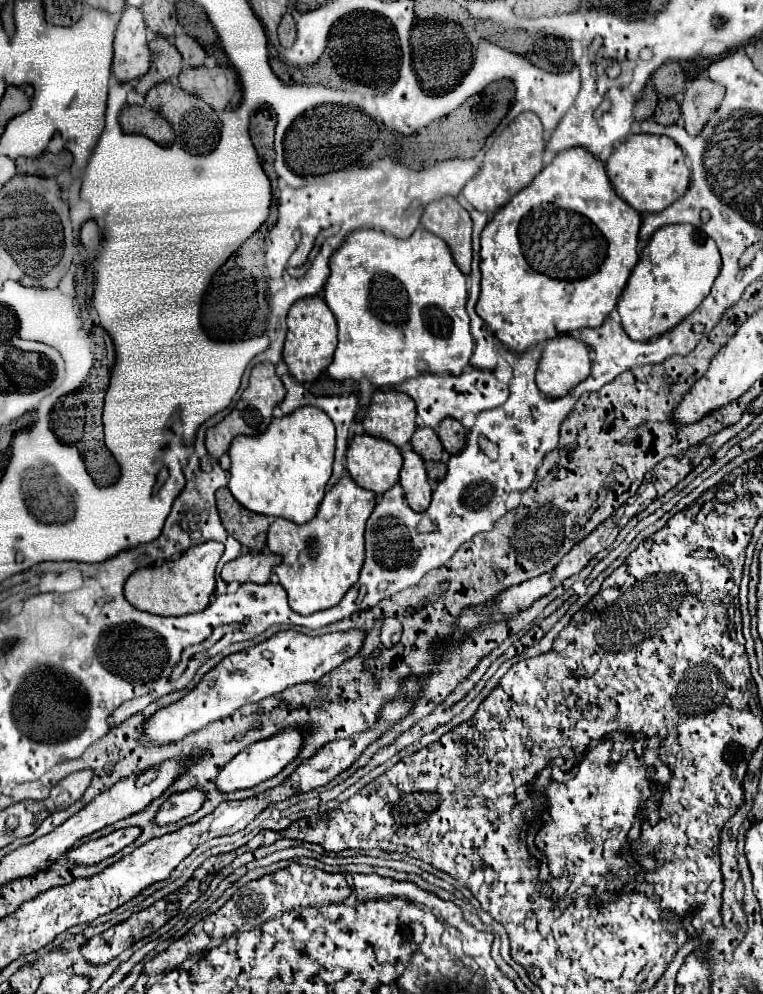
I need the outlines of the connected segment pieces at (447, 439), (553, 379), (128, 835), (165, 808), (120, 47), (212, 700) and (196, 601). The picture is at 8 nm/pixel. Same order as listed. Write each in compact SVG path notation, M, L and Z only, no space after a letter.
M451 417L441 421L441 425L437 429L437 435L439 435L445 451L451 453L451 455L459 453L465 447L465 441L467 441L467 429Z
M561 335L547 341L539 361L537 387L547 397L563 397L591 373L591 351L573 335Z
M141 827L117 829L105 837L87 841L77 849L69 849L67 859L75 861L75 863L83 863L83 865L95 865L95 863L119 853L123 847L131 845L139 835L141 835Z
M189 789L189 791L183 791L183 793L173 793L165 801L165 805L161 805L155 821L159 825L175 823L175 821L179 821L183 817L189 817L195 811L199 811L203 801L205 801L205 793L197 791L197 789Z
M125 7L115 35L113 75L121 83L143 77L151 65L149 57L143 13L137 7Z
M293 629L279 631L267 641L249 647L247 651L225 657L219 665L215 665L209 673L205 673L205 677L197 683L197 687L189 691L183 699L157 711L145 723L145 735L141 743L163 745L163 743L179 741L185 735L203 729L207 723L231 715L243 705L257 703L297 683L319 681L325 673L339 667L347 659L355 657L361 651L363 643L365 643L365 629L349 629L349 631L319 635L319 637L311 637Z
M207 541L171 561L165 561L163 565L137 569L125 583L125 599L139 611L153 615L187 615L203 611L215 591L215 567L221 555L223 545L217 541Z

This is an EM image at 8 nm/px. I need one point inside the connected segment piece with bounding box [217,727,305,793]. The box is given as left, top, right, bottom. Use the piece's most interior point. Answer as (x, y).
(262, 760)

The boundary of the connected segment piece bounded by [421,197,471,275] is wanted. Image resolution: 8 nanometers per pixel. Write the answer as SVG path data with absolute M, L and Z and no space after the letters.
M443 197L427 205L421 225L441 237L457 263L457 267L469 275L471 271L471 217L453 197Z

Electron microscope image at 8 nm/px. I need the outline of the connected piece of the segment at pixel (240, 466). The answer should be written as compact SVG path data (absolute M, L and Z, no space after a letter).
M301 407L283 419L273 419L265 433L257 437L241 435L231 443L229 489L253 513L307 523L325 495L333 453L335 427L329 415L317 407Z

